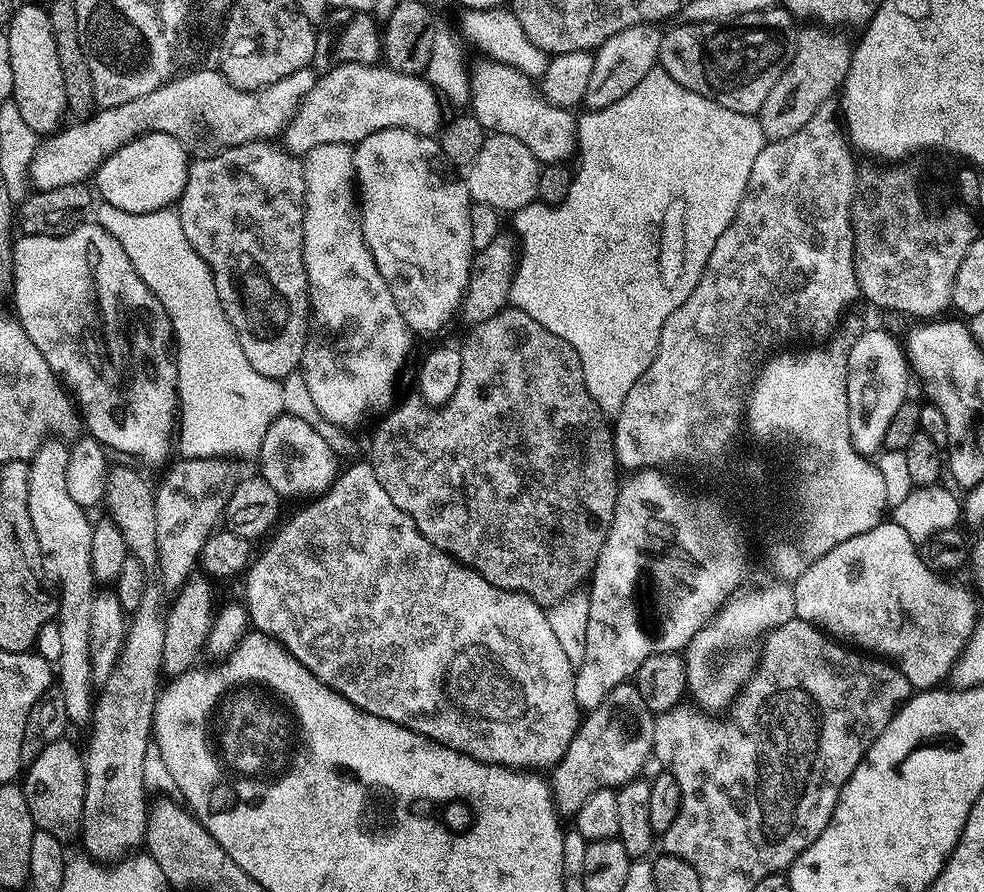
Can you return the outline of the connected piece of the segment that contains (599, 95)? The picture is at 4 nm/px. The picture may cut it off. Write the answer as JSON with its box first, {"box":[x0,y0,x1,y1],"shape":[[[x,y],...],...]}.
{"box":[583,24,661,110],"shape":[[[656,24],[630,26],[614,34],[602,47],[595,49],[594,70],[590,73],[590,82],[586,85],[583,107],[591,110],[614,106],[618,98],[630,94],[652,68],[657,67],[660,58],[661,29]]]}

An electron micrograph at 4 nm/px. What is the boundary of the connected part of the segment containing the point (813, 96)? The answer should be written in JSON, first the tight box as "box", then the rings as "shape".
{"box":[758,26,853,141],"shape":[[[804,26],[797,31],[790,66],[786,66],[782,78],[774,82],[774,90],[766,94],[766,102],[762,102],[758,113],[765,141],[781,140],[790,138],[790,134],[798,134],[798,130],[802,130],[802,126],[814,118],[820,105],[831,97],[828,95],[843,89],[844,79],[850,70],[853,45],[836,35],[840,34],[822,26]]]}

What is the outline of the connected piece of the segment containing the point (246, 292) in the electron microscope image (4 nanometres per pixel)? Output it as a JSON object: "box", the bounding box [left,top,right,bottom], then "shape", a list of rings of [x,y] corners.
{"box":[178,140,310,382],"shape":[[[251,140],[242,146],[230,146],[212,156],[201,156],[193,159],[188,166],[186,186],[182,190],[178,201],[178,211],[182,222],[182,234],[186,234],[186,242],[194,246],[194,250],[210,266],[210,274],[214,278],[214,286],[218,290],[218,298],[222,302],[222,310],[230,322],[230,326],[237,332],[238,342],[242,351],[254,370],[267,378],[283,382],[291,372],[300,367],[304,341],[308,339],[310,327],[310,309],[308,306],[308,279],[304,269],[304,195],[306,182],[304,181],[304,162],[299,155],[285,150],[279,143],[267,140]]]}

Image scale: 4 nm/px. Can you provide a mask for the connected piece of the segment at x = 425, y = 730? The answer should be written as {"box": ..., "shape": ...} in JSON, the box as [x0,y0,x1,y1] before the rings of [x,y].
{"box":[242,463,582,770],"shape":[[[349,463],[348,469],[345,472],[343,469],[337,475],[336,481],[324,495],[305,503],[308,505],[298,509],[288,521],[285,519],[267,541],[269,544],[265,546],[264,553],[261,556],[259,553],[251,561],[243,577],[242,597],[248,609],[251,627],[257,632],[273,636],[289,654],[302,662],[302,666],[306,666],[306,670],[310,670],[310,674],[314,674],[322,683],[345,696],[364,712],[386,718],[390,722],[398,722],[398,726],[406,726],[430,738],[435,744],[458,750],[483,764],[500,764],[513,770],[551,769],[562,758],[562,754],[566,754],[580,725],[582,709],[574,694],[576,668],[570,658],[566,658],[554,630],[550,630],[547,611],[535,604],[525,592],[511,592],[486,582],[486,578],[478,575],[473,568],[461,564],[453,556],[431,544],[418,530],[418,526],[414,526],[412,519],[398,510],[394,502],[390,502],[390,494],[382,490],[382,482],[378,482],[371,463],[360,463]]]}

